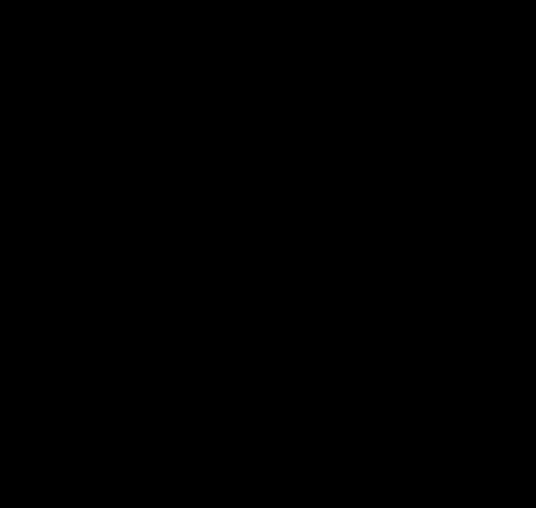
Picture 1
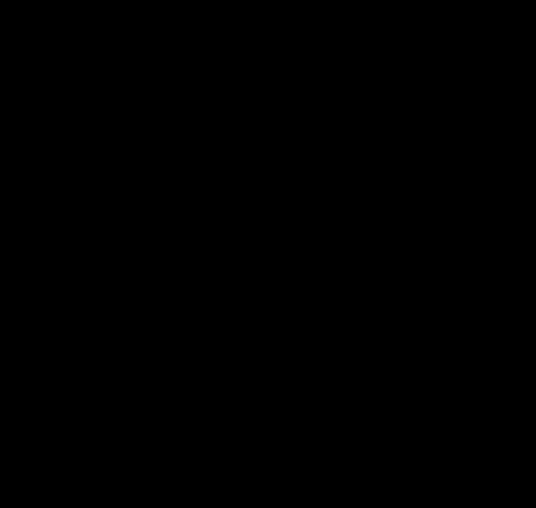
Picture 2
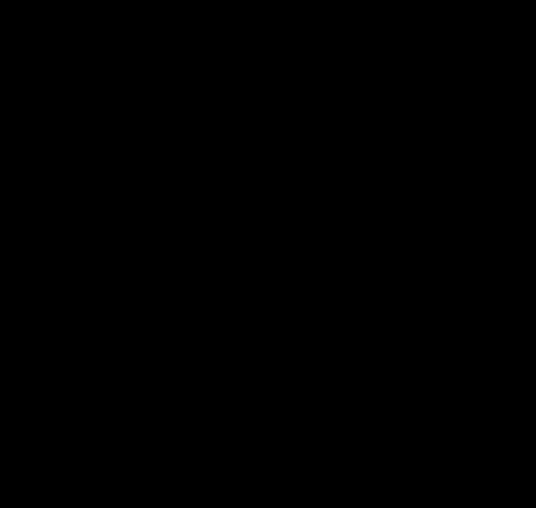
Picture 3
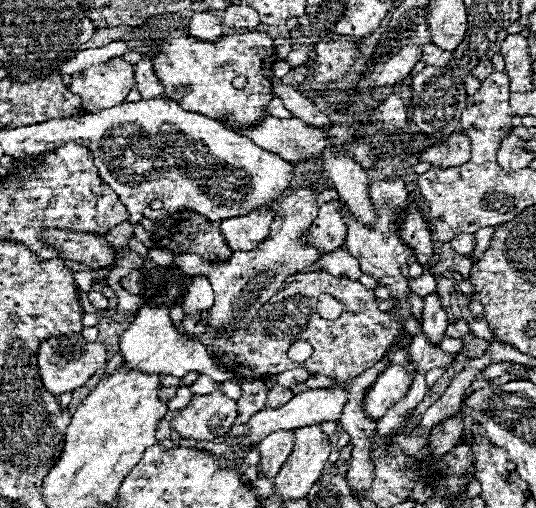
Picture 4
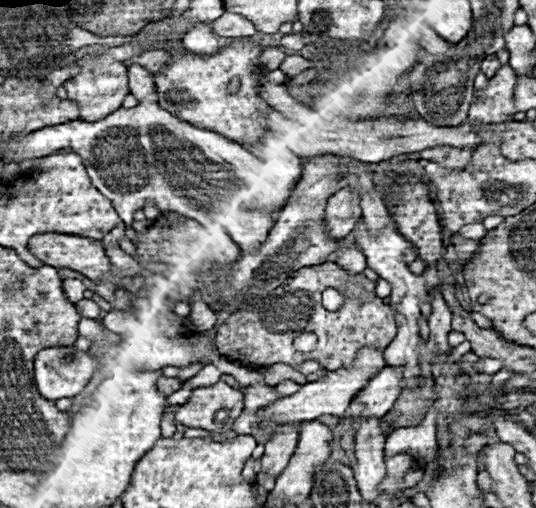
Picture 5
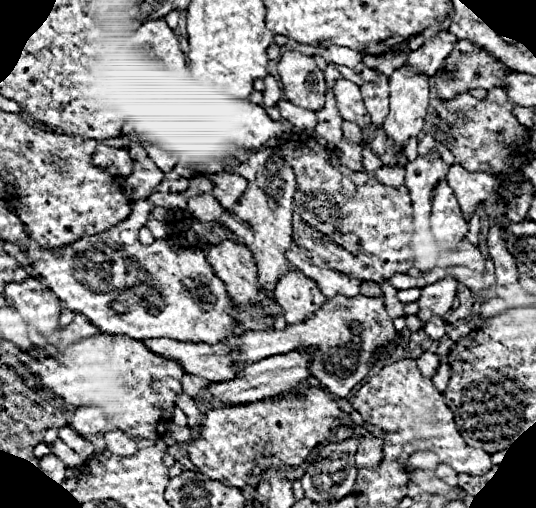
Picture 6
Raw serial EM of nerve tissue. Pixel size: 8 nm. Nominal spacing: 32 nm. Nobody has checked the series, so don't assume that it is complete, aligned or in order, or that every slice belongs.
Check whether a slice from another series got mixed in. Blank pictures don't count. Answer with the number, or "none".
none

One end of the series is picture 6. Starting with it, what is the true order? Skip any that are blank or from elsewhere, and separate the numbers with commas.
6, 4, 5

